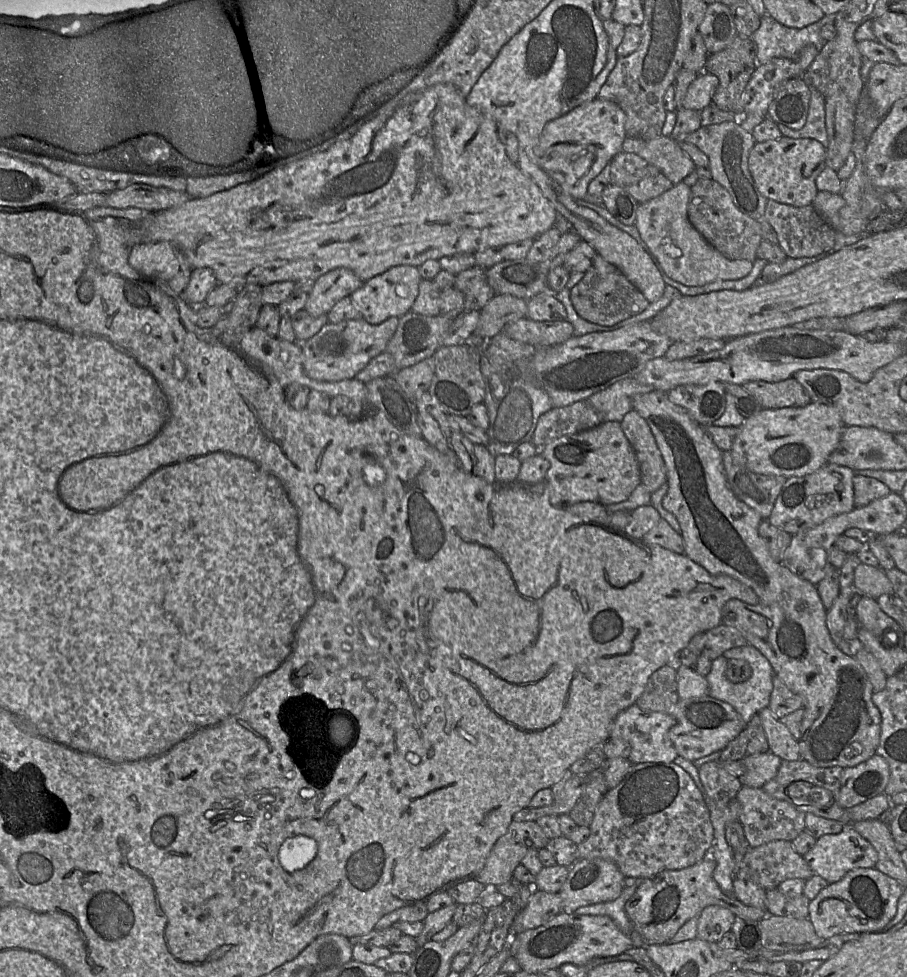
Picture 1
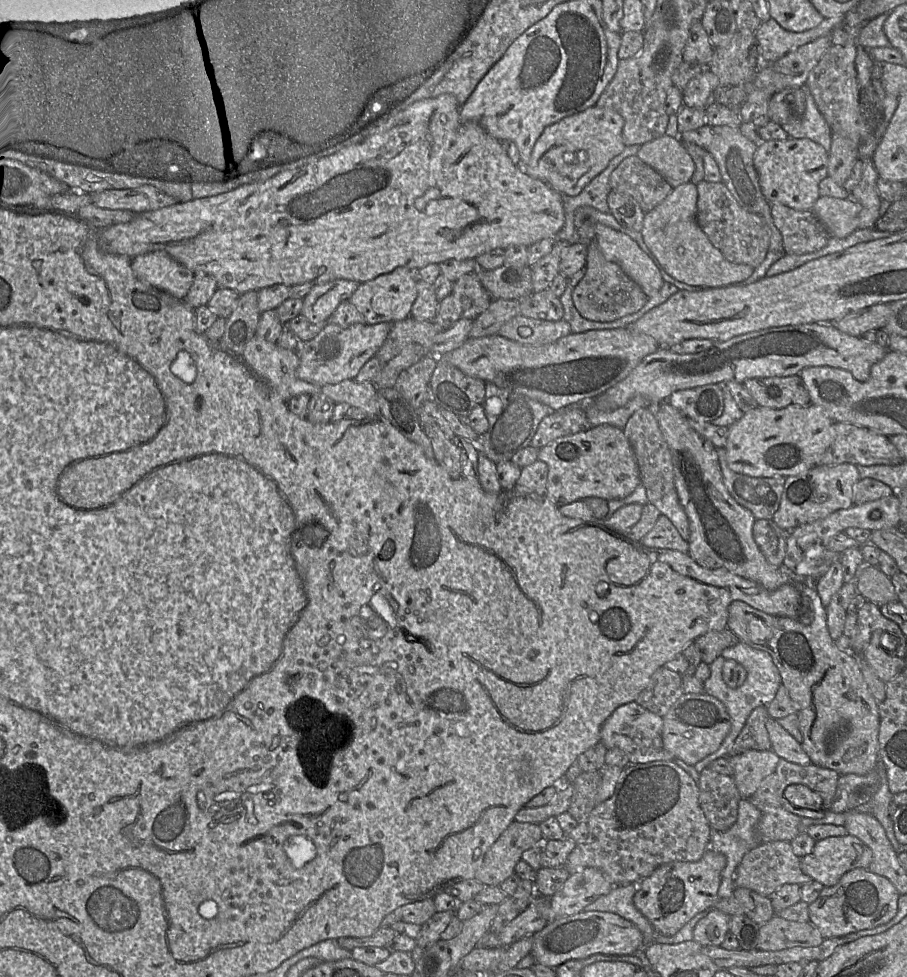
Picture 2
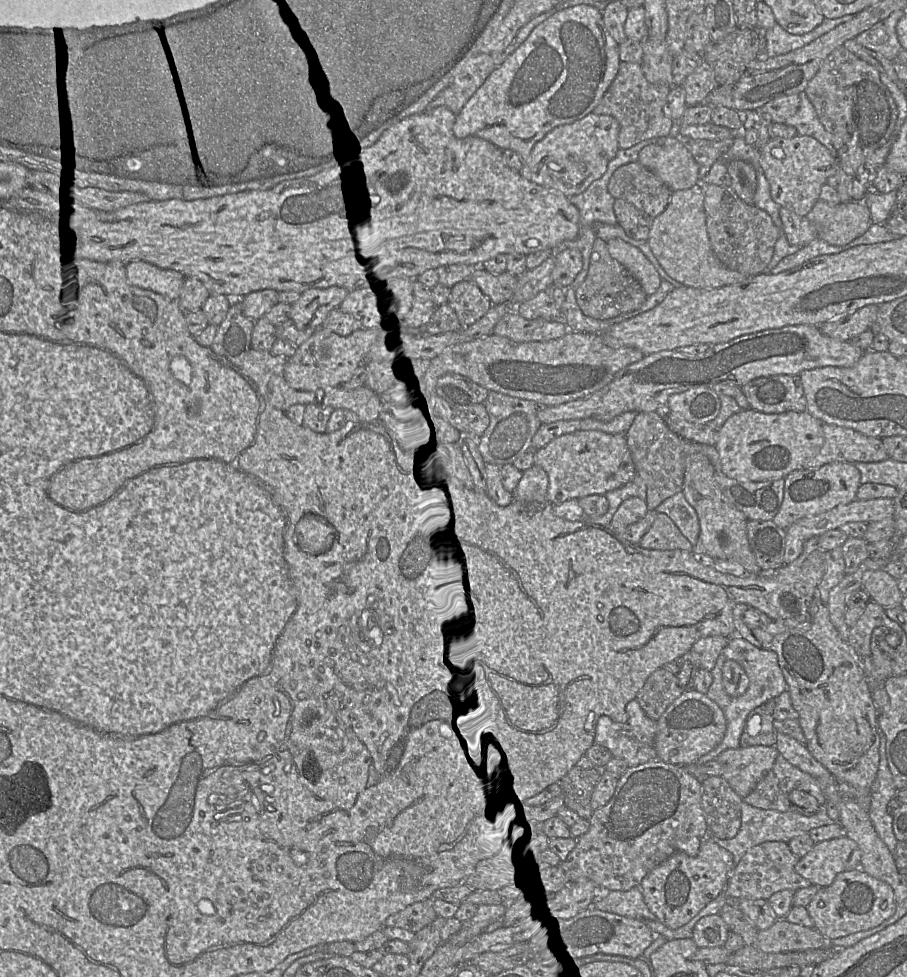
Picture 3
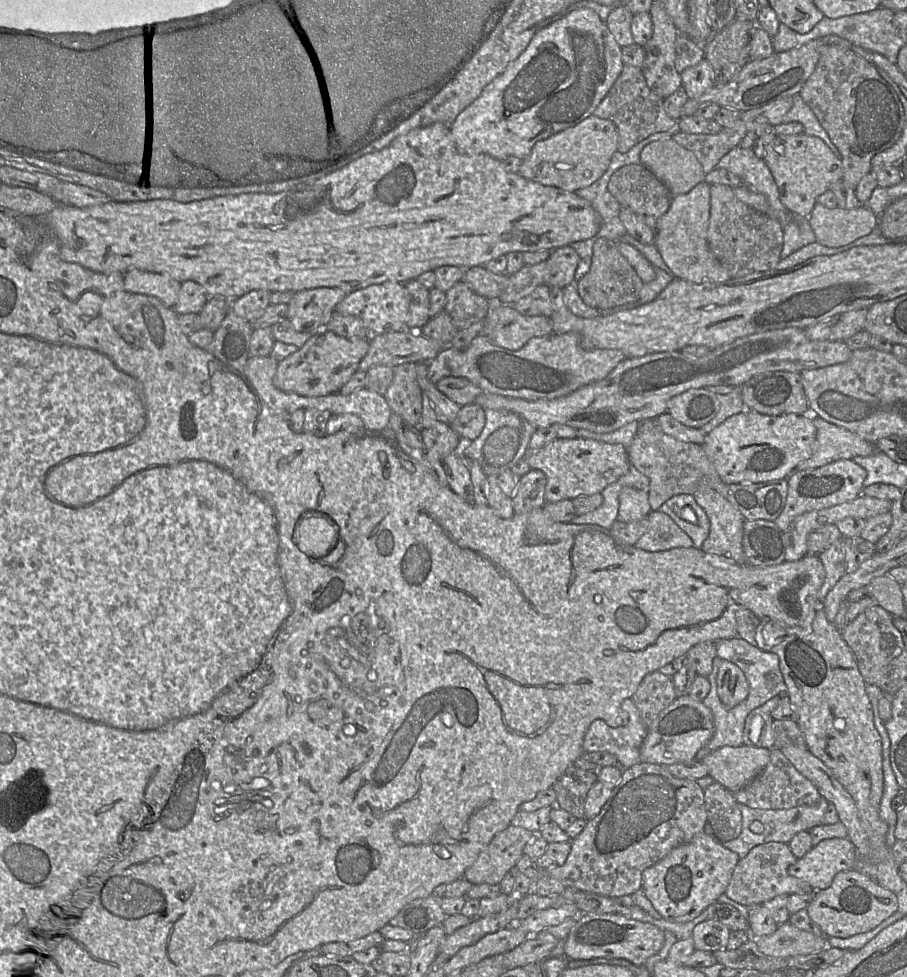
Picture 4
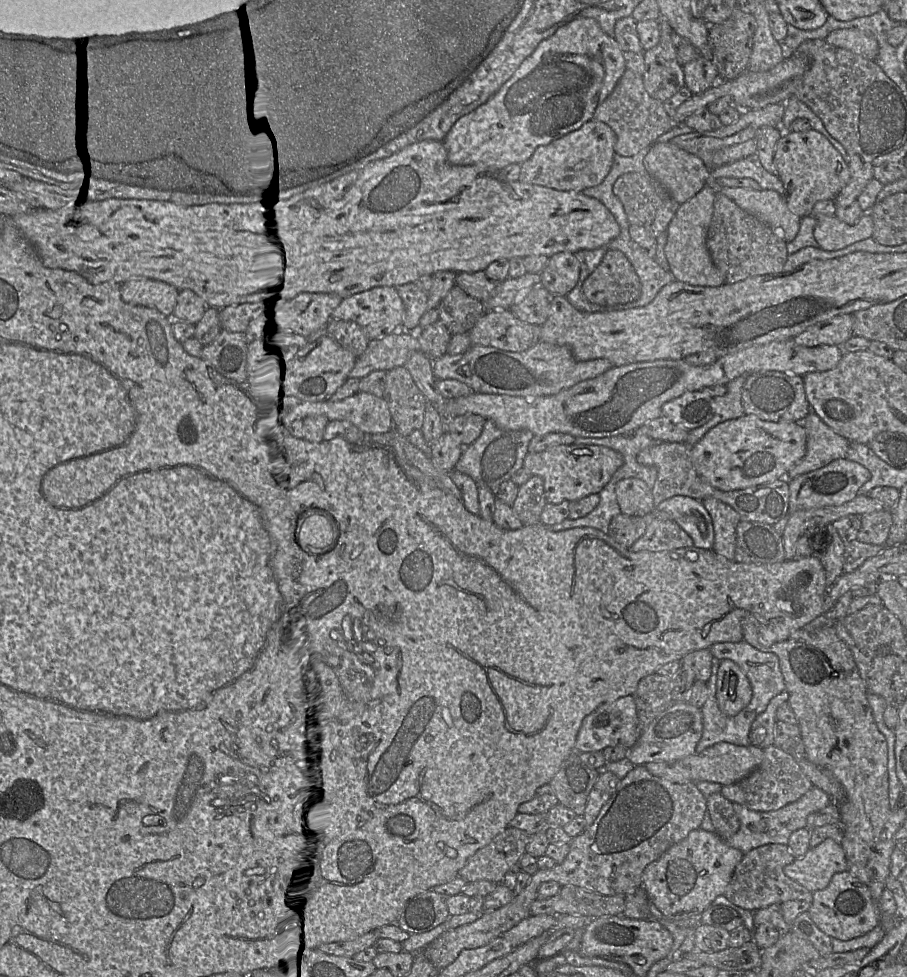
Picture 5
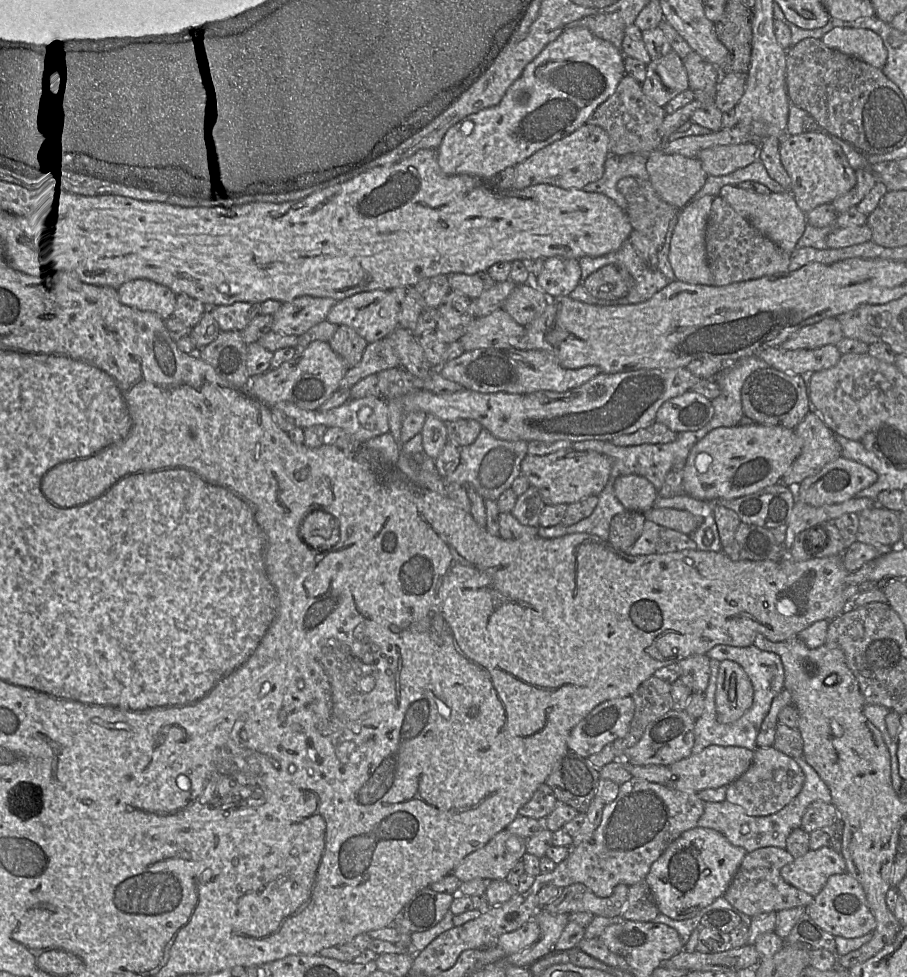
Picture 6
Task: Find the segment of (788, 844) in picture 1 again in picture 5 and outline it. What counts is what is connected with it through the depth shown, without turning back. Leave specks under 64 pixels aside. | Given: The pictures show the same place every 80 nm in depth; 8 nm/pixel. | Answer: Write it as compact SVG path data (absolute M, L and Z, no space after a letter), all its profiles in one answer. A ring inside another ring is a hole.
M766 844L744 854L737 865L730 883L724 893L733 904L756 912L773 904L783 904L789 900L813 901L813 893L796 881L787 877L784 867L795 860L788 844Z

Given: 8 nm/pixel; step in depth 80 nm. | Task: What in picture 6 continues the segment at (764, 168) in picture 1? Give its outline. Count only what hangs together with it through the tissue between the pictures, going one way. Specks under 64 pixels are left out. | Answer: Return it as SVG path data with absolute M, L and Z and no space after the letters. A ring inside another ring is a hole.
M821 133L784 135L780 140L779 153L781 163L791 179L790 193L806 214L819 205L831 203L856 184L855 170L850 166L841 146Z

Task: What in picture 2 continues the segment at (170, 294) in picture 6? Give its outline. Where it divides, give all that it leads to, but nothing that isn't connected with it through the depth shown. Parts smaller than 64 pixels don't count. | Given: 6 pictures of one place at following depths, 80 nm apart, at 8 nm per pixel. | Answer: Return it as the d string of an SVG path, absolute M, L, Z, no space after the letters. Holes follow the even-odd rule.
M152 251L131 258L136 277L172 296L184 300L194 273L164 251Z

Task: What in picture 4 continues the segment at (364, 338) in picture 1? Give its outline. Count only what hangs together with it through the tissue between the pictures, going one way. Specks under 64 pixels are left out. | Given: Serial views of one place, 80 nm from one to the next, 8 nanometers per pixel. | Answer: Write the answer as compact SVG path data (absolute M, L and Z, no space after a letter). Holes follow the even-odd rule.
M322 329L313 334L295 353L278 363L274 386L286 393L320 397L337 393L357 371L369 349L369 339L345 338Z

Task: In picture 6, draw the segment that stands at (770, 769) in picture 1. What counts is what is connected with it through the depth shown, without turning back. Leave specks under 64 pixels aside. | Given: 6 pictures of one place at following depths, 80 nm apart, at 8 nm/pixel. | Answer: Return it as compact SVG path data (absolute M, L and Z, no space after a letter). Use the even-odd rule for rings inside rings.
M711 745L698 754L671 764L669 768L672 779L665 785L679 791L696 793L704 789L728 786L749 768L753 758L754 751L744 747Z

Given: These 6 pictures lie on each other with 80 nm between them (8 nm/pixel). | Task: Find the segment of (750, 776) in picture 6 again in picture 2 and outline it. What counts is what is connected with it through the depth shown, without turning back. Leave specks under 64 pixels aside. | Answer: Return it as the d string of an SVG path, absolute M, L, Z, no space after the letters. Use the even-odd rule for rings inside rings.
M780 758L776 770L762 781L759 788L749 799L754 805L766 804L780 807L798 815L801 818L823 818L825 816L826 811L831 811L831 805L833 802L833 798L836 794L839 778L840 774L835 770L820 767L813 763L808 765L800 765ZM791 784L803 784L808 786L813 791L819 793L823 799L822 808L820 810L812 810L807 808L796 807L791 804L784 795L786 787Z

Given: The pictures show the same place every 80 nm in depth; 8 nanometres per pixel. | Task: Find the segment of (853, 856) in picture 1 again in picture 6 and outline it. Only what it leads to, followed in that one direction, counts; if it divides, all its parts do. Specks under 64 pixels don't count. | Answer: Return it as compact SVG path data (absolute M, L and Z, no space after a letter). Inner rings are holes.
M830 847L809 850L780 870L784 881L815 897L825 886L828 878L846 872L841 853Z

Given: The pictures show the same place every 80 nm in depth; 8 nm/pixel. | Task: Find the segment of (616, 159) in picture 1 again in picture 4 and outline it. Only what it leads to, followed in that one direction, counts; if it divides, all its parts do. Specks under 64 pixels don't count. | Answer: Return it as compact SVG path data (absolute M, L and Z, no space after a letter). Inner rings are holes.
M629 164L616 170L608 183L608 191L622 208L641 216L654 230L673 198L668 188L642 164Z

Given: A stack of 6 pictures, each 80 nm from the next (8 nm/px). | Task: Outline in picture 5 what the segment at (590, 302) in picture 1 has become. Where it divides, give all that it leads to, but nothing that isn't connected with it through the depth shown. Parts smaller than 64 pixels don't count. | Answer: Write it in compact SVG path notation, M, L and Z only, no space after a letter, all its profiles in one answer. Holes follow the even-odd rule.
M608 250L600 264L585 279L582 292L586 299L598 305L625 304L637 300L641 294L641 283L632 264L620 250Z

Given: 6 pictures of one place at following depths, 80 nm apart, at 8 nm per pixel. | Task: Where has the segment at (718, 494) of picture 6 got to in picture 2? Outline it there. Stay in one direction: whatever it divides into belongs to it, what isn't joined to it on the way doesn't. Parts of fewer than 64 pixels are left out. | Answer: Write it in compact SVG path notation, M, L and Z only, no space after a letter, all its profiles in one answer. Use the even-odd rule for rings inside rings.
M814 404L782 409L757 407L729 427L725 445L729 468L751 477L796 476L817 465L832 443L834 422Z

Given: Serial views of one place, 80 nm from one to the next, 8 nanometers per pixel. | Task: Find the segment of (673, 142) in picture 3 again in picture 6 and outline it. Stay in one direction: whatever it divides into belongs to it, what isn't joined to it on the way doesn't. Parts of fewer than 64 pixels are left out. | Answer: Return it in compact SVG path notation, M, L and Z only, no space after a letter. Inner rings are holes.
M660 148L649 154L645 165L658 196L677 209L692 201L708 177L697 157L667 154Z

